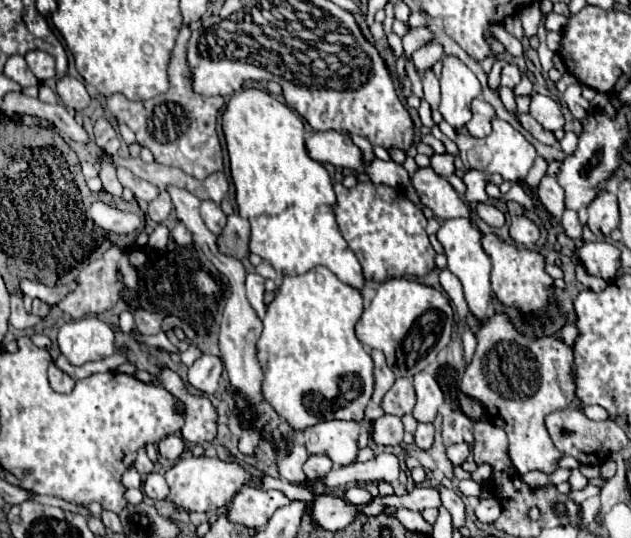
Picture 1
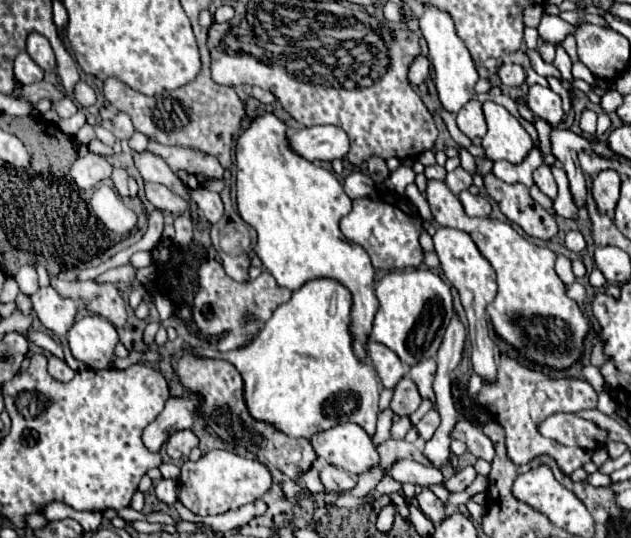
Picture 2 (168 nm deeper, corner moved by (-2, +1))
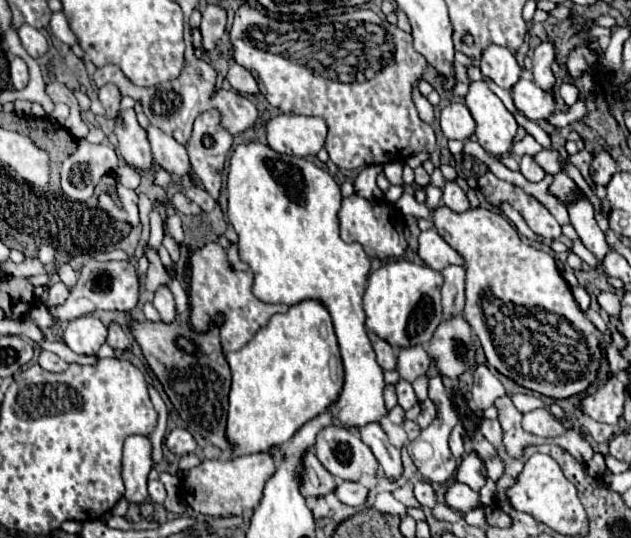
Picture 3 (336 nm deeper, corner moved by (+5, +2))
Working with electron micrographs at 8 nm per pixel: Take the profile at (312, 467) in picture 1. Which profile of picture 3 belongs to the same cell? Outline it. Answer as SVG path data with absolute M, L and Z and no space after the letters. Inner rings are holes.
M344 481L344 483L340 483L334 493L336 493L336 497L342 503L352 505L352 507L360 507L368 499L368 489L362 483L356 483L356 481Z

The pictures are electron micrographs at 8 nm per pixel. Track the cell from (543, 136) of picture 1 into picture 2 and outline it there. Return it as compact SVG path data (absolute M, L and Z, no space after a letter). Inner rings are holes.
M551 128L551 152L553 156L563 164L567 176L569 176L569 182L571 182L571 194L573 198L577 200L577 204L585 204L585 194L587 194L587 188L585 188L585 178L581 174L581 168L579 168L579 162L577 162L577 154L575 154L575 132L571 130L559 130L559 128Z

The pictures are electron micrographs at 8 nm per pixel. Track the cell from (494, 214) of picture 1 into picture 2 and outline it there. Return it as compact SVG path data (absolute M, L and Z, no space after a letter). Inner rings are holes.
M463 190L463 192L459 194L459 200L461 200L461 204L463 204L463 208L465 208L465 212L467 212L469 216L487 218L487 216L491 214L491 210L493 210L489 198L485 198L485 196L473 196L473 194L469 194L467 190Z

